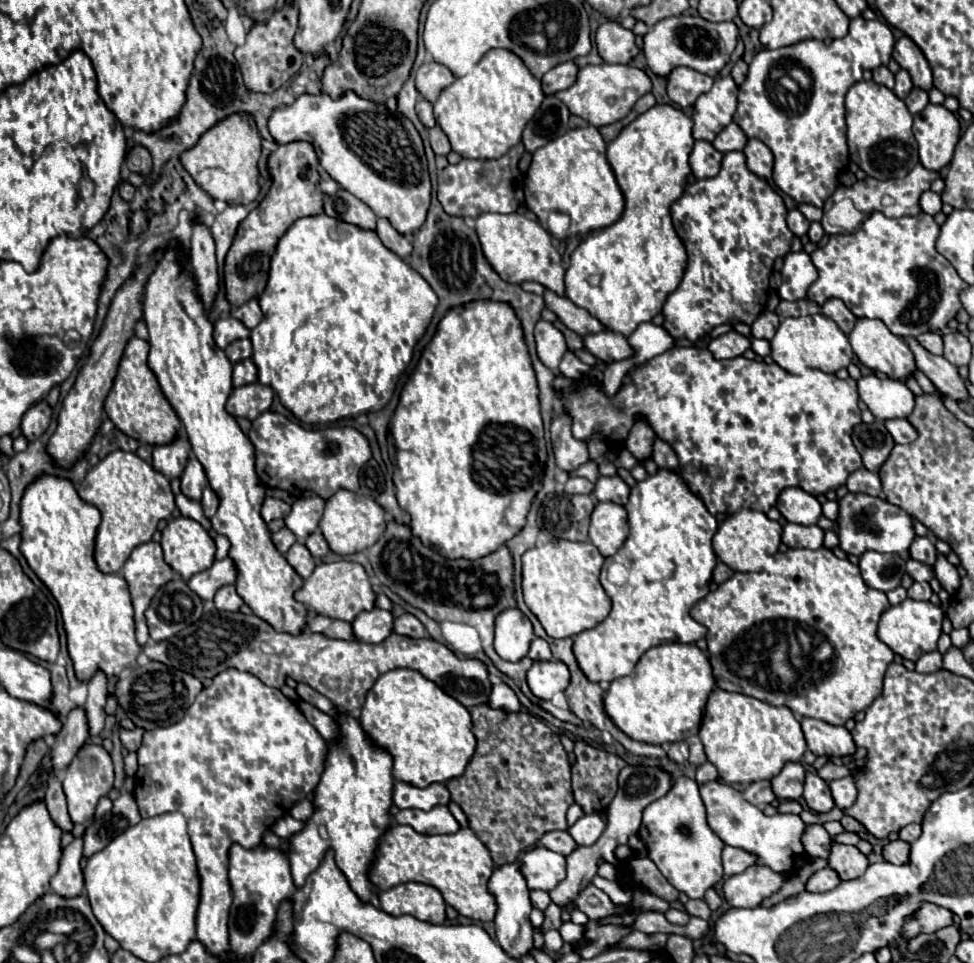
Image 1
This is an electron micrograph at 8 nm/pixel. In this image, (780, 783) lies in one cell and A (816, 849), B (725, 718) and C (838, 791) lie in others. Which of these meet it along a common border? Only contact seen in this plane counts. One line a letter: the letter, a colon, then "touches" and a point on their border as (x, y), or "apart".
A: apart
B: touches (783, 767)
C: apart

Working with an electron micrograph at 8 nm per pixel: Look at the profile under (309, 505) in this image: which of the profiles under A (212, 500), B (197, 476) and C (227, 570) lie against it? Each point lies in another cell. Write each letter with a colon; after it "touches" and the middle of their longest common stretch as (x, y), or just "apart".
A: apart
B: apart
C: apart

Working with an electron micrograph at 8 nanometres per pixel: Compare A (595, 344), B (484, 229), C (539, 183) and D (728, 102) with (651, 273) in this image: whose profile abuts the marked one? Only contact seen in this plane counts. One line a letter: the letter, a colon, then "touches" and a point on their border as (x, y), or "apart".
A: touches (617, 332)
B: touches (564, 283)
C: touches (618, 187)
D: touches (691, 130)

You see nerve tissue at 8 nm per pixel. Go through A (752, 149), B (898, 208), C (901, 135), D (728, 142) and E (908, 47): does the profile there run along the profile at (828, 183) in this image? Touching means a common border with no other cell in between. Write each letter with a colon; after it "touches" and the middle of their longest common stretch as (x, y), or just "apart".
A: touches (768, 149)
B: touches (830, 196)
C: touches (852, 85)
D: touches (741, 128)
E: touches (893, 49)

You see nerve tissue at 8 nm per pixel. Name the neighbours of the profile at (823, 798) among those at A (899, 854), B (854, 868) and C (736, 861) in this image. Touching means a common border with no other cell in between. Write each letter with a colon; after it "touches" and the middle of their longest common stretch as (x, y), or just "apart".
A: apart
B: apart
C: apart

